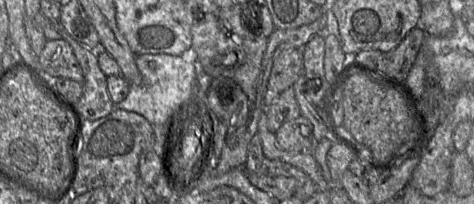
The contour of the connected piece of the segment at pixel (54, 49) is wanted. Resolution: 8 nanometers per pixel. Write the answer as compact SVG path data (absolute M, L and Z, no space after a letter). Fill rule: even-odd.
M48 40L38 58L41 69L47 74L83 83L81 66L65 40Z

